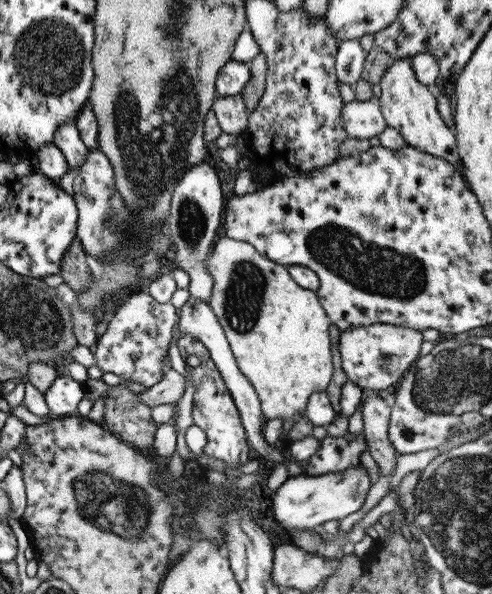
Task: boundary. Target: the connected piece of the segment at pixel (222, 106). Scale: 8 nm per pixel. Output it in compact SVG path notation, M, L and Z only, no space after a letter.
M229 95L229 97L217 96L212 110L215 112L218 124L223 133L237 136L245 131L249 111L242 95Z

